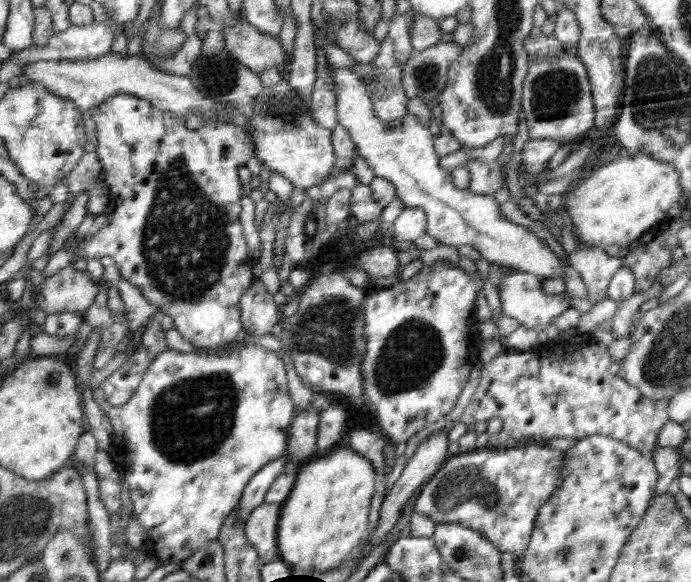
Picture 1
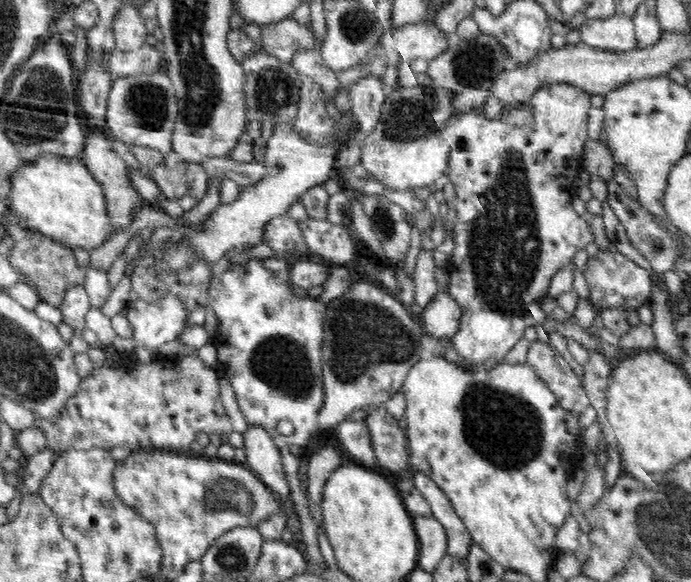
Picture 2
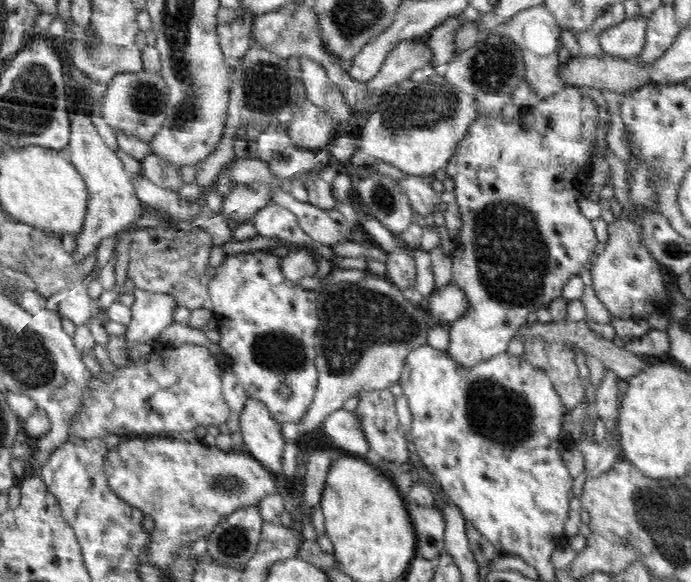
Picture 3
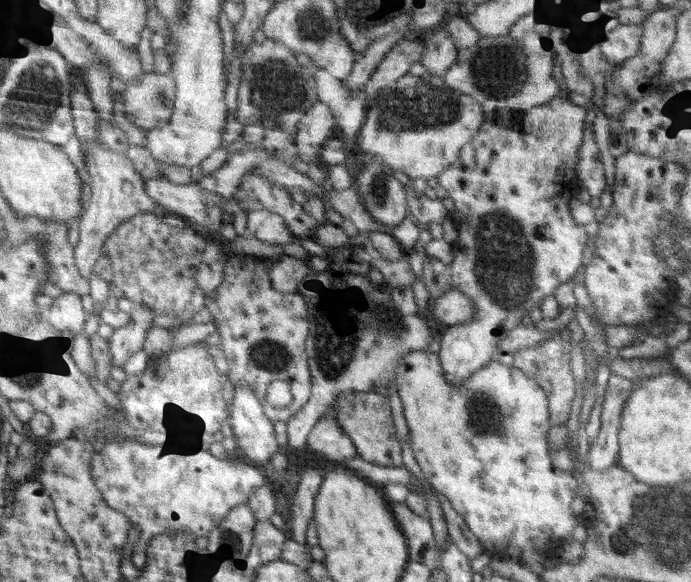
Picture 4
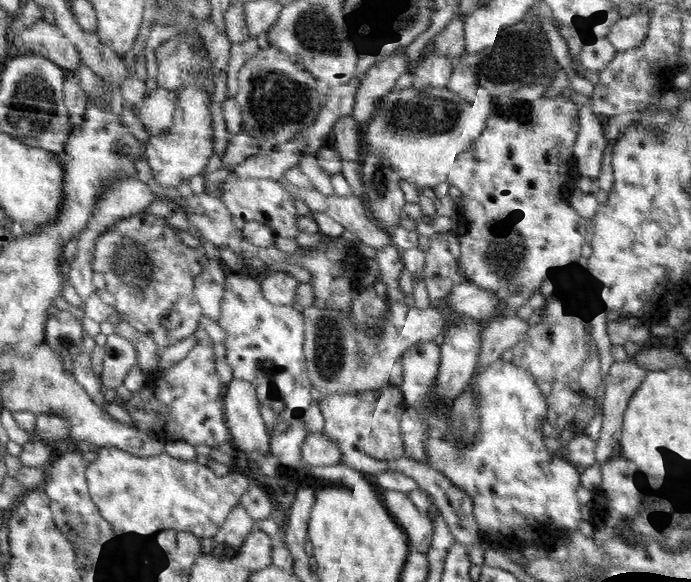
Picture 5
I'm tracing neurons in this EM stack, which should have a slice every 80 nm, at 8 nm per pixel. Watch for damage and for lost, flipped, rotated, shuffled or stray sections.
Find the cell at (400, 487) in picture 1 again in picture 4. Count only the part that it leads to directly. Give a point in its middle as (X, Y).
(255, 435)

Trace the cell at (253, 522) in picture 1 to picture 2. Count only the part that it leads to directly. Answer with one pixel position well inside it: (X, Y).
(431, 537)

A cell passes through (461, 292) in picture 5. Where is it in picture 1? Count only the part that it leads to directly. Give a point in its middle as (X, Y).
(258, 312)

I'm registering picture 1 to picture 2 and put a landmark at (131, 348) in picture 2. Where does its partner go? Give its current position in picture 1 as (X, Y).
(564, 339)

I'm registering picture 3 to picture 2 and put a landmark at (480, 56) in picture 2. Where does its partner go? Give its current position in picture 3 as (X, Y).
(491, 61)

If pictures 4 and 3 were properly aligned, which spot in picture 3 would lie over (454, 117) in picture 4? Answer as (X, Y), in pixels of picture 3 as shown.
(460, 113)

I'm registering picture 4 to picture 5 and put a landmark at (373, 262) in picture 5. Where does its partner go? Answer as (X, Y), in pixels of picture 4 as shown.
(375, 252)

